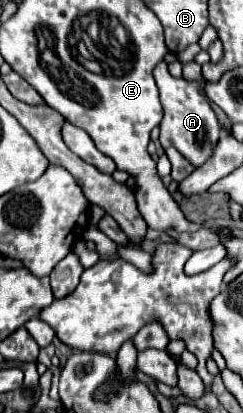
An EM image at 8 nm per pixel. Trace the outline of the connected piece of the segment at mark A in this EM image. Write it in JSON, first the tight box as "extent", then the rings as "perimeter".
{"extent":[154,60,220,168],"perimeter":[[[164,60],[154,68],[154,80],[158,84],[160,102],[164,106],[164,118],[160,122],[160,144],[174,146],[194,168],[200,168],[210,160],[220,138],[220,124],[212,106],[198,92],[198,84],[186,82],[184,78],[174,78],[168,72],[168,64]]]}

